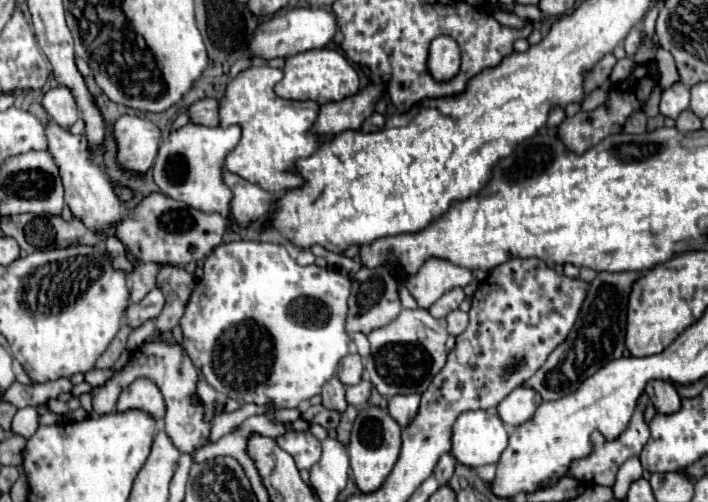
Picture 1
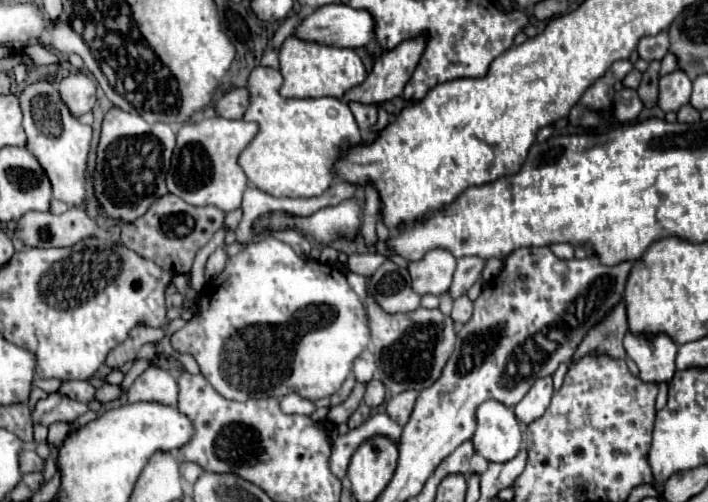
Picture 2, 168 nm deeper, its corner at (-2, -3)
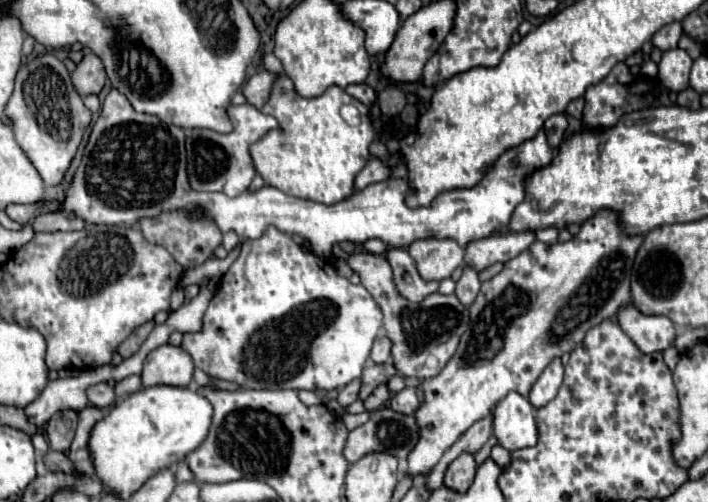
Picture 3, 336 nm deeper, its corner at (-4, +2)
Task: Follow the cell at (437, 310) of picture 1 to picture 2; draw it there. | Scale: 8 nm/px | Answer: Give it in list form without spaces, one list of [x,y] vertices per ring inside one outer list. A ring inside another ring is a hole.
[[[461,257],[457,261],[457,269],[453,275],[453,283],[449,287],[449,295],[453,299],[465,295],[471,289],[471,285],[479,279],[483,265],[485,265],[485,261],[479,257]]]

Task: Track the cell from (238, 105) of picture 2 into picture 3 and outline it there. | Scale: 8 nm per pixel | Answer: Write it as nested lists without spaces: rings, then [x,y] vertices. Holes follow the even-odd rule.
[[[267,70],[251,76],[243,86],[243,94],[247,96],[247,102],[257,106],[257,108],[263,108],[263,104],[271,96],[271,88],[277,82],[277,78],[279,78],[279,74],[273,74]]]

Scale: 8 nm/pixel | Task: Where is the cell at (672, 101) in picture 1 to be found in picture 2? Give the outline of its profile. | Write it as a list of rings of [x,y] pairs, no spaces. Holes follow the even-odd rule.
[[[673,71],[659,79],[659,107],[667,111],[679,111],[679,107],[687,105],[691,97],[691,81],[683,71]]]

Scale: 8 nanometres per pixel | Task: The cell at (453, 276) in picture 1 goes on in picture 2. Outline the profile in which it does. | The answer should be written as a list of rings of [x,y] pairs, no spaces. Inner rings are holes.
[[[433,249],[423,259],[409,263],[413,291],[417,295],[441,297],[453,279],[455,257],[445,249]]]

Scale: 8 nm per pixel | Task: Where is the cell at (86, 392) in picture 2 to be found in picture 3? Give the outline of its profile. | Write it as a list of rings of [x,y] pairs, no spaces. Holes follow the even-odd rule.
[[[101,382],[101,384],[89,388],[89,402],[97,408],[107,408],[115,402],[115,392],[107,382]]]

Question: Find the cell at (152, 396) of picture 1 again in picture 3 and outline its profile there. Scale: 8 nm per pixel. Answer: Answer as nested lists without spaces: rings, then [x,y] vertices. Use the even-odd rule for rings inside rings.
[[[161,344],[149,352],[143,366],[143,386],[157,386],[157,382],[169,382],[169,386],[189,386],[193,382],[193,358],[181,346]]]

